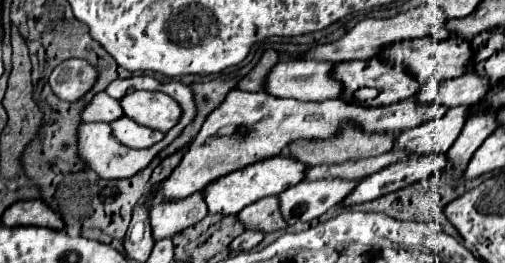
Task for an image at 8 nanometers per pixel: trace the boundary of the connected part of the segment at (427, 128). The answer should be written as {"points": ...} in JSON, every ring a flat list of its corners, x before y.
{"points":[[470,105,452,107,440,119,428,121,414,129,406,129,398,135,394,149,410,149,414,155,446,153,450,145,456,141,458,133,462,131,468,113,470,113]]}

